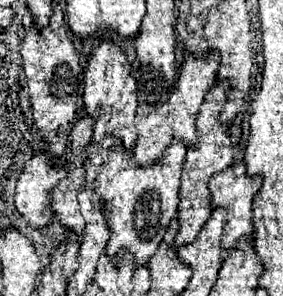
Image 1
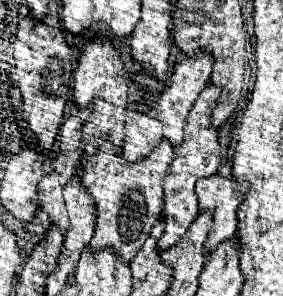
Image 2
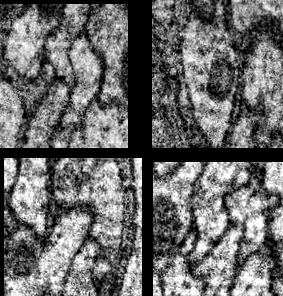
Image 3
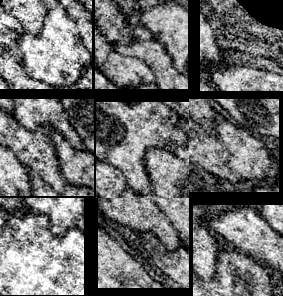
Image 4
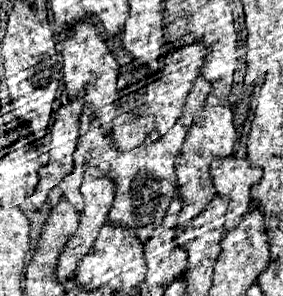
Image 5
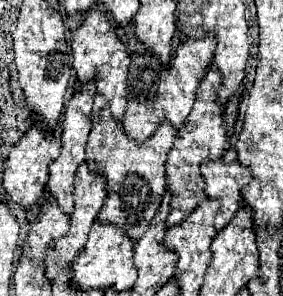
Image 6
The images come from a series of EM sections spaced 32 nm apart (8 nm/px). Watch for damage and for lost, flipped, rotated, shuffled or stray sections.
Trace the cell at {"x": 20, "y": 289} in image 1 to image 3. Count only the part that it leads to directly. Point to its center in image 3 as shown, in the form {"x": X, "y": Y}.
{"x": 7, "y": 117}

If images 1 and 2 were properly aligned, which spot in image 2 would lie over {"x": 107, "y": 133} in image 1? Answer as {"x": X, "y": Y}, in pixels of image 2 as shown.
{"x": 95, "y": 134}

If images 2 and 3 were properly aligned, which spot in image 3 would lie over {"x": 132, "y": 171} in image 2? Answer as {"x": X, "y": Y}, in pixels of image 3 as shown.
{"x": 161, "y": 188}

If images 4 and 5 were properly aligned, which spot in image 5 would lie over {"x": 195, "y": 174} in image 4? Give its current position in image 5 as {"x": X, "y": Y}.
{"x": 125, "y": 97}

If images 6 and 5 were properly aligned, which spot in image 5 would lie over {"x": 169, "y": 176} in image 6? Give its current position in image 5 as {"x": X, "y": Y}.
{"x": 180, "y": 170}

